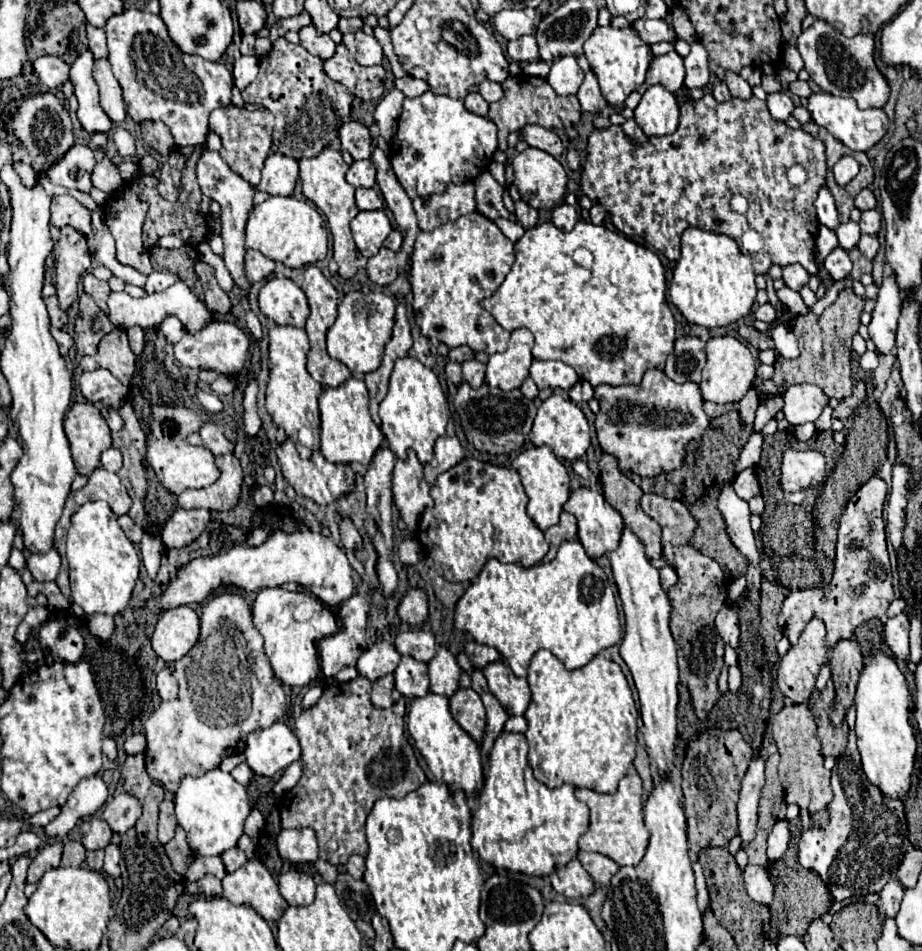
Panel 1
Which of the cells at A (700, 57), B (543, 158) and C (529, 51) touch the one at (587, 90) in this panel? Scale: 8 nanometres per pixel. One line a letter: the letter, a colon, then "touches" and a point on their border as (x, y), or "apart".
A: apart
B: apart
C: apart

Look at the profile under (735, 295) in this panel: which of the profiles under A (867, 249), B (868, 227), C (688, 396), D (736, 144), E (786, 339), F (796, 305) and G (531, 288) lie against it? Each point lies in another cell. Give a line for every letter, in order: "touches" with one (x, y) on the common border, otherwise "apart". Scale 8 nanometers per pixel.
A: apart
B: apart
C: apart
D: touches (698, 227)
E: apart
F: apart
G: touches (667, 290)

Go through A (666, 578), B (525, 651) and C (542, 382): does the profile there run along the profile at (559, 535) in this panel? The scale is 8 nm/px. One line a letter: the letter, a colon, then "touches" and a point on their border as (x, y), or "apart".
A: apart
B: touches (557, 549)
C: apart

